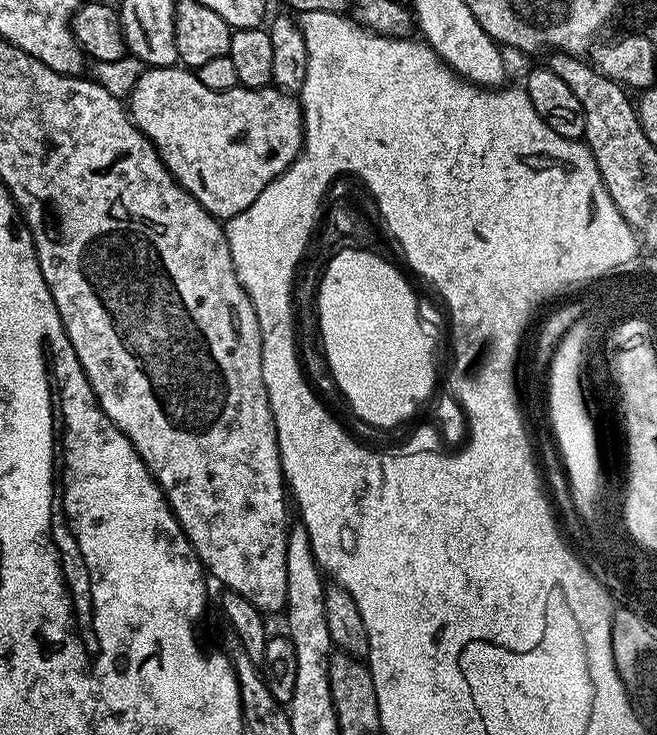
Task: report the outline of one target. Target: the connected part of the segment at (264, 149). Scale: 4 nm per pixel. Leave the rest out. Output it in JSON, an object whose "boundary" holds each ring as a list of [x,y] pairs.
{"boundary":[[[183,66],[145,67],[128,96],[126,107],[136,129],[158,150],[170,175],[217,218],[237,216],[246,210],[276,176],[281,176],[293,164],[304,147],[304,112],[300,109],[300,101],[275,86],[237,86],[219,92],[204,86],[195,71]]]}

